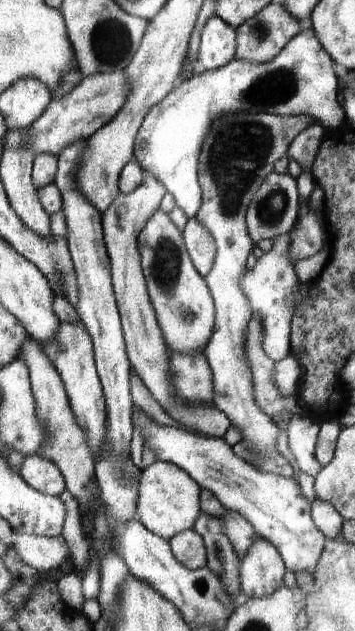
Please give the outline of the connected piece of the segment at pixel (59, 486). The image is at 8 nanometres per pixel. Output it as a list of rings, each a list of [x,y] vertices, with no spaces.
[[[43,456],[25,457],[20,475],[30,487],[41,491],[41,494],[59,497],[67,488],[60,467],[48,458],[43,458]]]

